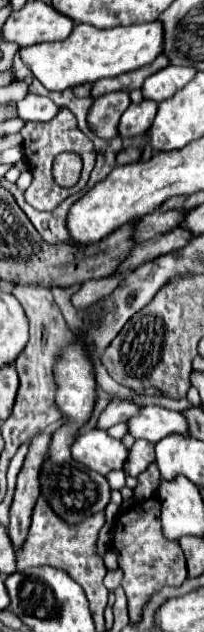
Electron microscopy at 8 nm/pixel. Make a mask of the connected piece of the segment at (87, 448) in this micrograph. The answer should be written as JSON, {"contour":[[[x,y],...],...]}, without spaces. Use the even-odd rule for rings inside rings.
{"contour":[[[91,429],[75,437],[71,445],[71,455],[85,467],[107,475],[111,469],[121,469],[127,459],[127,449],[121,441],[109,437],[101,429]]]}

